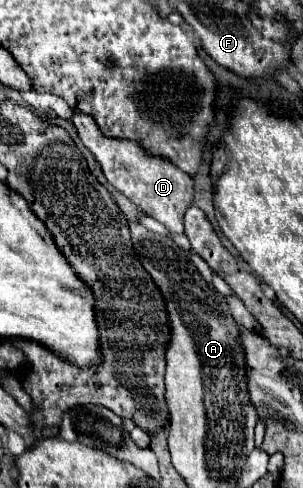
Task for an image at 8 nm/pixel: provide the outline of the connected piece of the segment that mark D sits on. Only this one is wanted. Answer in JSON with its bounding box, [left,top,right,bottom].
[71,112,193,234]

